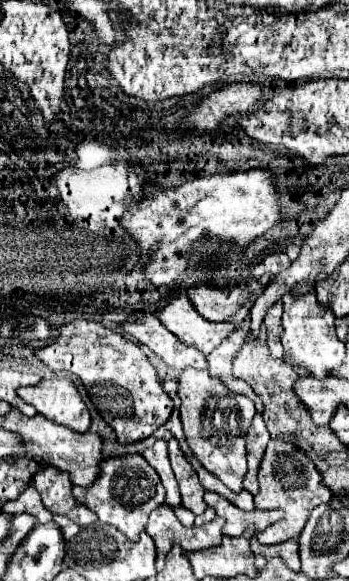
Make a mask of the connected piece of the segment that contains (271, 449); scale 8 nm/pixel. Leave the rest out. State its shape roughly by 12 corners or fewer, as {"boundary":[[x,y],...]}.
{"boundary":[[271,439],[259,465],[257,509],[281,521],[265,545],[297,539],[311,511],[329,503],[313,461],[289,439]]}

